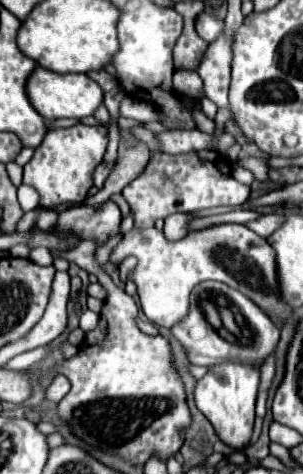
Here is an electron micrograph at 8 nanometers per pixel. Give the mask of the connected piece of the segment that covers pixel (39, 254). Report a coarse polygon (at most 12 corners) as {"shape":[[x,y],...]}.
{"shape":[[32,248],[29,259],[42,266],[53,263],[50,250]]}

